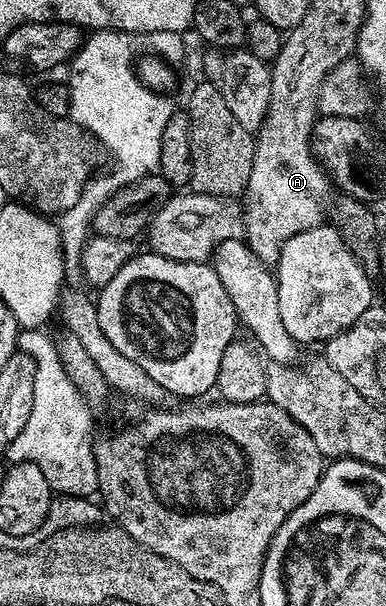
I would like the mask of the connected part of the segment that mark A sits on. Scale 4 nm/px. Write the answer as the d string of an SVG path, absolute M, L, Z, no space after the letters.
M286 36L278 59L273 61L270 73L272 98L266 123L256 133L255 160L244 191L244 241L262 265L277 265L281 250L290 238L323 223L326 195L332 192L332 181L314 157L310 135L314 133L314 121L320 116L318 95L324 78L337 64L351 59L354 51L355 47L346 44L346 40L291 40Z

